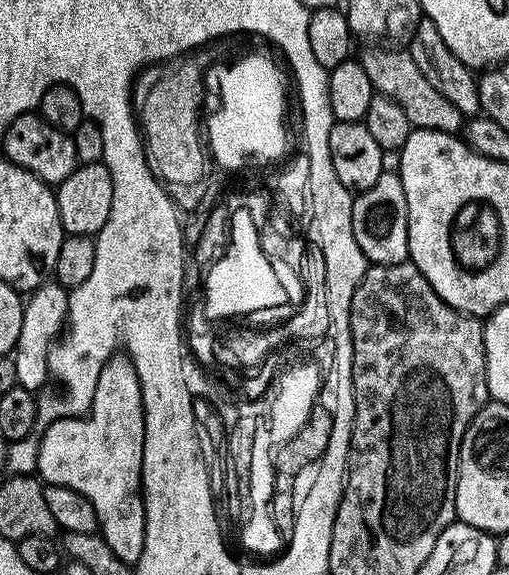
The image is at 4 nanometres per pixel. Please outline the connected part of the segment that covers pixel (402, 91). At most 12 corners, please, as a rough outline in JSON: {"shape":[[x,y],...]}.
{"shape":[[370,46],[373,91],[412,126],[459,133],[464,117],[427,81],[409,49]]}

